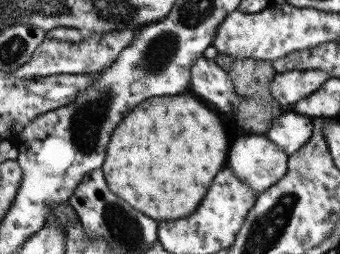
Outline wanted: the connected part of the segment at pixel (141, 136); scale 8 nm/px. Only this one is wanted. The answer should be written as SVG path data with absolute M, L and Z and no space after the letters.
M192 95L150 97L114 129L101 169L111 193L156 221L190 215L228 157L228 137L214 111Z

